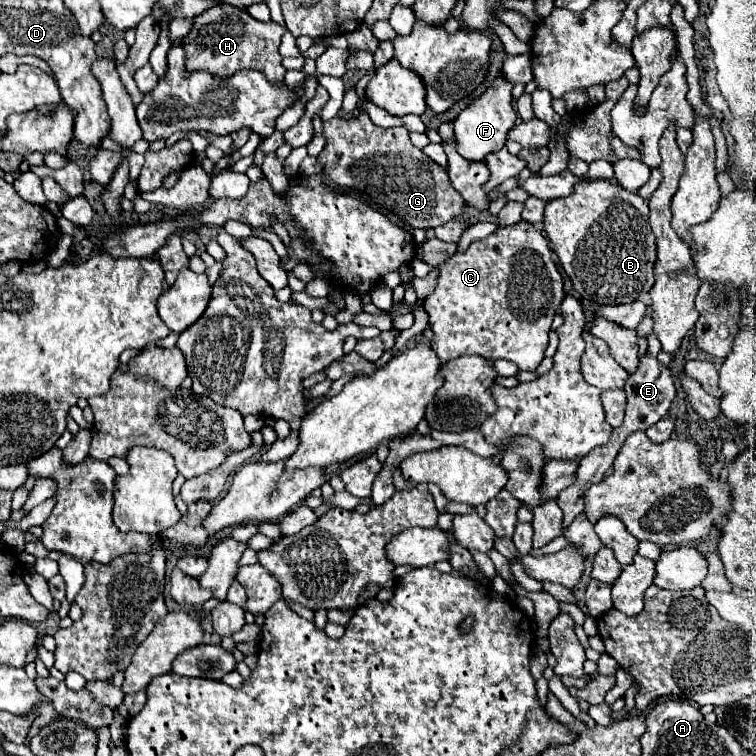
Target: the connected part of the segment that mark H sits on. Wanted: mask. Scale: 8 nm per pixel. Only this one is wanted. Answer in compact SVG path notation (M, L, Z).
M216 4L196 16L190 32L182 38L182 48L186 52L186 70L204 70L216 78L230 78L242 70L258 70L268 78L270 84L280 84L286 74L286 68L282 66L282 56L278 52L284 32L286 28L276 24L274 20L260 22L242 8Z

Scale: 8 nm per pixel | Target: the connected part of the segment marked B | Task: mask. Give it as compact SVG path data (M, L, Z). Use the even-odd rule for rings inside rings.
M582 178L568 198L546 202L542 224L564 272L584 300L626 304L652 288L656 244L648 224L648 204L638 194L606 178Z

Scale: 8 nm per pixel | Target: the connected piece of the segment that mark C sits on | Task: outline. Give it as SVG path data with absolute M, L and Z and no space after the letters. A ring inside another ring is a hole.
M530 222L498 228L488 238L474 240L464 254L454 254L440 266L440 276L434 292L424 300L424 310L430 316L434 330L432 350L438 360L448 362L458 356L482 356L486 360L510 360L520 370L536 370L548 346L548 332L558 306L564 300L564 282L554 262L550 242Z

